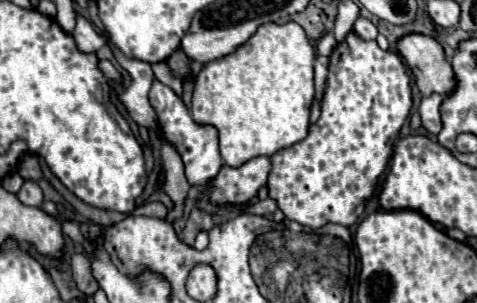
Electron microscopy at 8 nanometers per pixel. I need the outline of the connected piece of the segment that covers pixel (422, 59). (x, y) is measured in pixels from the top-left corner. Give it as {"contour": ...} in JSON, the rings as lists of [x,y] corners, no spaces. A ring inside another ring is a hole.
{"contour":[[[406,34],[396,42],[398,54],[410,68],[414,82],[422,96],[430,96],[434,92],[448,94],[454,88],[454,72],[452,66],[444,60],[442,46],[426,34]]]}

